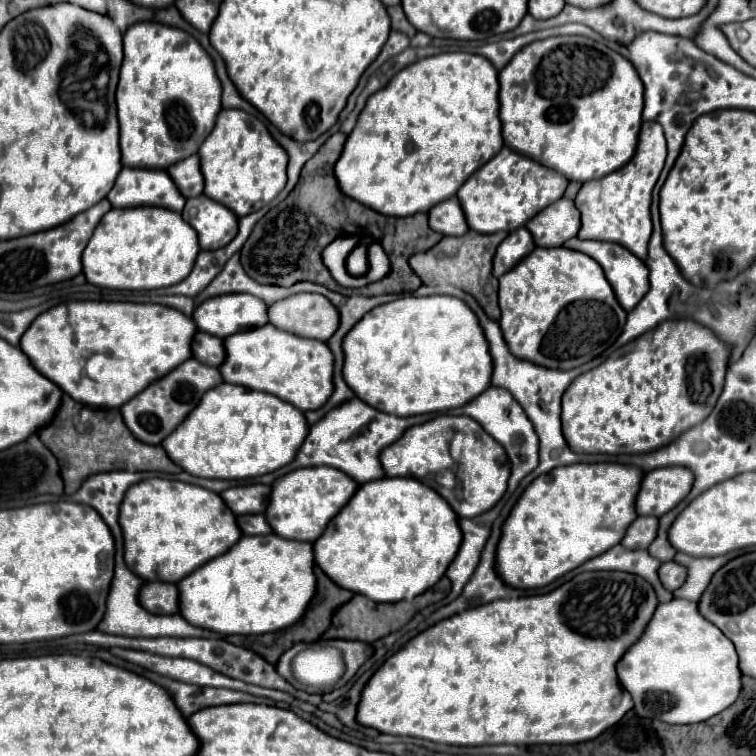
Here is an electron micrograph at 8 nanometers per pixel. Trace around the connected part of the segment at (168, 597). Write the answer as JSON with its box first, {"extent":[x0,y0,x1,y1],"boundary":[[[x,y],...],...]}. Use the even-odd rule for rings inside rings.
{"extent":[140,583,178,615],"boundary":[[[144,583],[140,589],[140,605],[156,615],[178,613],[178,587],[174,583]]]}

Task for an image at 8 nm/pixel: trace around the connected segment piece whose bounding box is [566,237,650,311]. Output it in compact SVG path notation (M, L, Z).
M572 237L572 239L566 241L566 247L574 249L574 251L582 251L582 253L590 255L592 259L596 259L600 263L600 267L606 273L608 283L614 289L616 299L620 301L620 305L626 311L632 311L640 303L640 299L648 293L650 285L648 285L648 267L646 267L646 263L642 259L638 259L634 253L630 253L628 249L624 249L622 245L618 245L618 243L604 243L604 241L582 241L578 237Z

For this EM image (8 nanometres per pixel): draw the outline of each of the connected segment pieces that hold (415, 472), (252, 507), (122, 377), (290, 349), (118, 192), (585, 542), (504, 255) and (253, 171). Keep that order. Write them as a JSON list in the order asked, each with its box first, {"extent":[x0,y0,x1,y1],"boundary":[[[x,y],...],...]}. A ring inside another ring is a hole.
[{"extent":[382,415,510,517],"boundary":[[[440,415],[422,425],[414,425],[382,451],[386,477],[414,477],[426,481],[458,511],[460,517],[476,517],[492,509],[508,487],[510,461],[504,447],[470,417]]]},{"extent":[222,485,272,515],"boundary":[[[242,485],[242,487],[226,489],[222,497],[236,515],[264,513],[268,507],[270,491],[272,491],[270,485]],[[264,499],[266,499],[266,505],[264,505]]]},{"extent":[20,301,196,407],"boundary":[[[72,301],[52,307],[30,325],[20,341],[20,347],[30,357],[32,365],[56,383],[72,399],[92,407],[122,407],[136,393],[142,393],[152,381],[176,369],[176,365],[192,357],[192,337],[196,335],[192,317],[178,309],[154,303],[126,303],[126,301]]]},{"extent":[220,323,334,411],"boundary":[[[268,323],[264,327],[242,331],[224,339],[224,347],[226,361],[220,367],[220,373],[226,383],[268,391],[292,403],[300,411],[320,409],[334,391],[334,357],[324,341],[306,339]]]},{"extent":[106,167,186,211],"boundary":[[[124,167],[120,171],[116,185],[112,187],[106,199],[114,209],[150,205],[180,211],[186,203],[186,199],[180,197],[176,185],[172,183],[166,171],[132,167]]]},{"extent":[496,463,644,589],"boundary":[[[574,463],[556,467],[554,471],[540,475],[534,479],[528,489],[522,493],[520,501],[512,509],[510,517],[502,527],[502,539],[498,543],[496,553],[496,569],[498,575],[510,587],[530,589],[544,587],[568,571],[576,569],[584,561],[608,551],[612,545],[618,545],[630,527],[630,523],[638,517],[636,509],[632,509],[632,501],[636,501],[636,489],[640,489],[644,473],[634,465],[618,465],[618,463]]]},{"extent":[494,227,534,277],"boundary":[[[520,227],[512,233],[508,233],[508,237],[500,243],[496,257],[494,257],[494,277],[504,275],[508,269],[512,269],[520,259],[524,259],[532,249],[534,249],[534,239],[528,233],[526,227]]]},{"extent":[198,109,288,217],"boundary":[[[222,109],[212,133],[206,137],[198,155],[200,155],[200,171],[204,175],[204,195],[228,207],[238,217],[244,217],[268,205],[286,185],[286,163],[288,163],[286,151],[272,139],[266,125],[254,115],[248,115],[246,111]]]}]

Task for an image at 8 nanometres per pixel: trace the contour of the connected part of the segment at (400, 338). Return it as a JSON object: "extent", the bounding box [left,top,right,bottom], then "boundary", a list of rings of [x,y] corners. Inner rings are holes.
{"extent":[344,297,492,417],"boundary":[[[400,297],[366,313],[344,339],[344,379],[368,405],[398,417],[462,407],[490,387],[492,355],[472,309],[458,297]]]}

